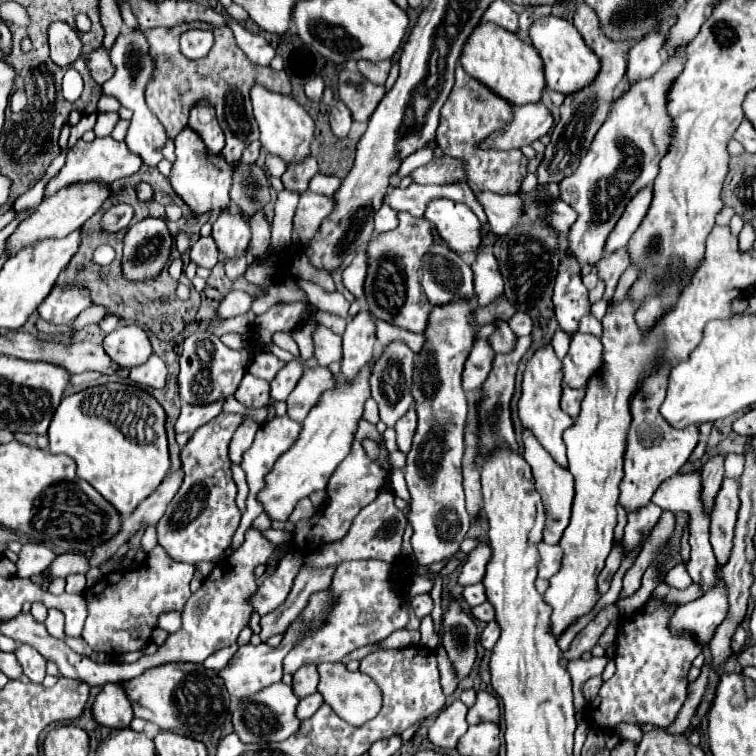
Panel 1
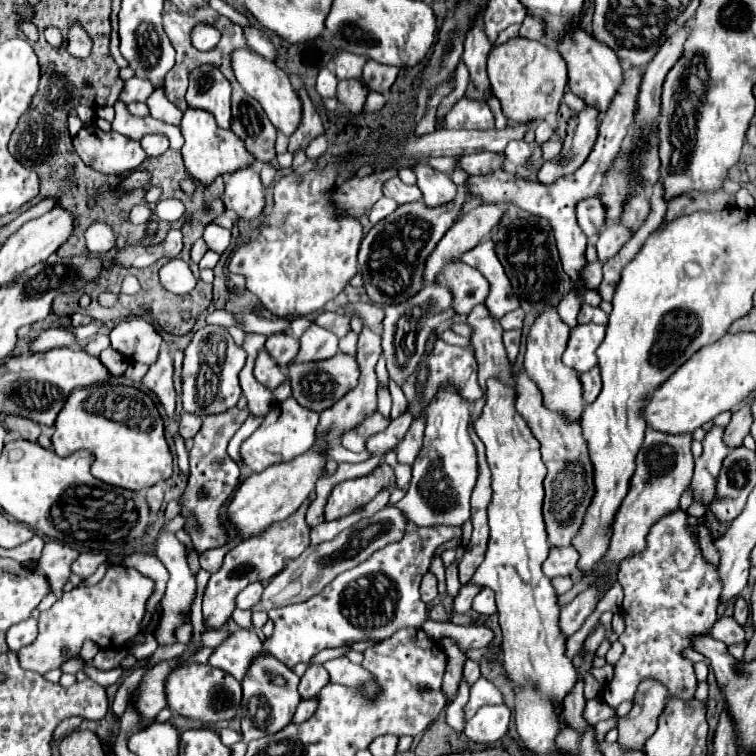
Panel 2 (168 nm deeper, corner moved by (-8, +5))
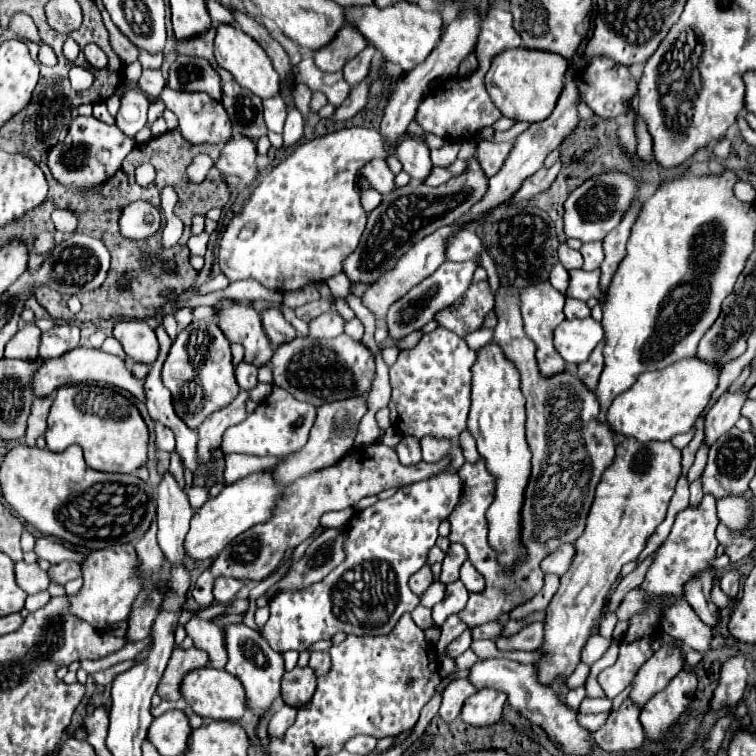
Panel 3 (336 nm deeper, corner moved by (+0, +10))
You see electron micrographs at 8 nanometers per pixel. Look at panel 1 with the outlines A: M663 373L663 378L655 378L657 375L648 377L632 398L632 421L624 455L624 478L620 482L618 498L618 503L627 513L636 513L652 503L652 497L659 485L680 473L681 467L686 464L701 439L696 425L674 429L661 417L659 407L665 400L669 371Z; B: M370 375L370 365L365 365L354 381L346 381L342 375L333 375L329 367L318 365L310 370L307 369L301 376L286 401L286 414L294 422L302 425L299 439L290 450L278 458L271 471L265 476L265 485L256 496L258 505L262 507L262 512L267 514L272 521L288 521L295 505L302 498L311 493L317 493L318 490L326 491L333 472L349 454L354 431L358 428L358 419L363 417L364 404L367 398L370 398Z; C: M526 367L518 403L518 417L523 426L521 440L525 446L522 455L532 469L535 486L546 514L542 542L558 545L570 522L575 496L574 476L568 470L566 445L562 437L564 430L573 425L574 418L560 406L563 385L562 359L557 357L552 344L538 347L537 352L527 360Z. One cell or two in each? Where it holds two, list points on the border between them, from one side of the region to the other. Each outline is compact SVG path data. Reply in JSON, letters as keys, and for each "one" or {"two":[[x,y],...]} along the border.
{"A":"one","B":{"two":[[336,375],[334,387],[319,398],[319,401],[304,417],[301,424]]},"C":{"two":[[523,427],[525,426],[528,429],[538,443],[556,461],[567,467]]}}

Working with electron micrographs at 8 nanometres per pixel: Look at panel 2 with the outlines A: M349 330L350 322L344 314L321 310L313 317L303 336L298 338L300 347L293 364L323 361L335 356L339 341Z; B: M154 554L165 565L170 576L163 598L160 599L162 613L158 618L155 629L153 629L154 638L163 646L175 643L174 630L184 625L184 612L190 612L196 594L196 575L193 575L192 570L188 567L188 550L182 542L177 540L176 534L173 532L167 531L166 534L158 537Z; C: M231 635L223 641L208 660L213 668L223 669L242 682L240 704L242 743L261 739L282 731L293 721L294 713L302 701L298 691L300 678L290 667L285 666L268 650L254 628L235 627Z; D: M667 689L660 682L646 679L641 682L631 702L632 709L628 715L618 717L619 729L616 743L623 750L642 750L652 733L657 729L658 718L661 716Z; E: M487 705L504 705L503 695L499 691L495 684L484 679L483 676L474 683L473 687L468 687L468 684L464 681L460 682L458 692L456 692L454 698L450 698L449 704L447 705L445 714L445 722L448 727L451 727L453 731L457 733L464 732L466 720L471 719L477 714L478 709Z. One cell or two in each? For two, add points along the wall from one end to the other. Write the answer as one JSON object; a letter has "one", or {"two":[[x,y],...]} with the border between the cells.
{"A":{"two":[[313,321],[322,328],[326,328],[334,333],[340,339]]},"B":"one","C":{"two":[[267,654],[259,654],[249,664],[242,682]]},"D":"one","E":{"two":[[470,688],[468,700],[463,708],[466,719]]}}

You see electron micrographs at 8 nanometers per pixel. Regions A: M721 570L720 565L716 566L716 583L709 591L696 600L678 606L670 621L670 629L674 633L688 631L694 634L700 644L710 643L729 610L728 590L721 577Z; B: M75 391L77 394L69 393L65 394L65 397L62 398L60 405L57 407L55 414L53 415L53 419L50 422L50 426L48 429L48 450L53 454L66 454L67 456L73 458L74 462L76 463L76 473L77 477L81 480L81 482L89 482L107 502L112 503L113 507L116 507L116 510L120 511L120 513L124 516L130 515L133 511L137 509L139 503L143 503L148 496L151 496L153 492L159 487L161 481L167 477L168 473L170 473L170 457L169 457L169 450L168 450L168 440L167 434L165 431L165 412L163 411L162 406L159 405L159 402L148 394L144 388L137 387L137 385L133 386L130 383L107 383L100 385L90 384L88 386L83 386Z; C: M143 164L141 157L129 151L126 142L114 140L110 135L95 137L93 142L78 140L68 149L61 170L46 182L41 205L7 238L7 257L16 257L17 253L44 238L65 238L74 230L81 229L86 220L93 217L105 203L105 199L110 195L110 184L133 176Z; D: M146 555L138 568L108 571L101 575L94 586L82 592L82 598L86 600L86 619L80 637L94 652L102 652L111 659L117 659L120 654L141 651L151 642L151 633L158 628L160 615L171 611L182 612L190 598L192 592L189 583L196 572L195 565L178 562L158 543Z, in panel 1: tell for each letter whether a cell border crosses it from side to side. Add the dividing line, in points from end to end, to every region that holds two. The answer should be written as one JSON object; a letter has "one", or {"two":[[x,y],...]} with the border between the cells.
{"A":"one","B":"one","C":{"two":[[109,185],[97,184],[95,182],[71,184],[44,199]]},"D":"one"}

